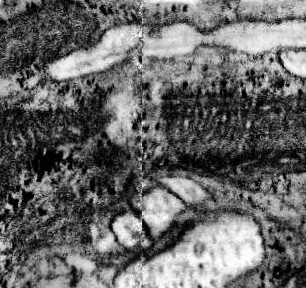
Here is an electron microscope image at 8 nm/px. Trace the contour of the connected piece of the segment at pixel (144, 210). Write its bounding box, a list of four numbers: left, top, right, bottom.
[129,185,185,239]

